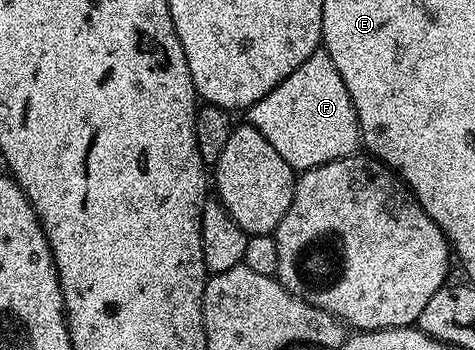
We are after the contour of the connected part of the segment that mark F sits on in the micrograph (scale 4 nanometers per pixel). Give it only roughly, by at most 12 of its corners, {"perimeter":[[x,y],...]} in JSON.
{"perimeter":[[310,54],[247,109],[294,170],[355,156],[354,102]]}

